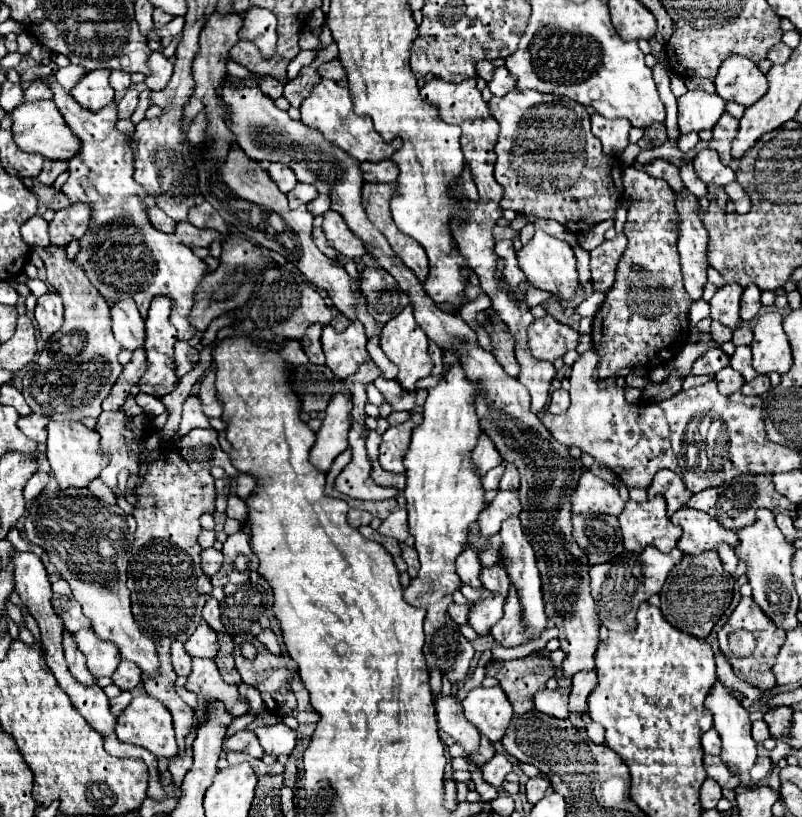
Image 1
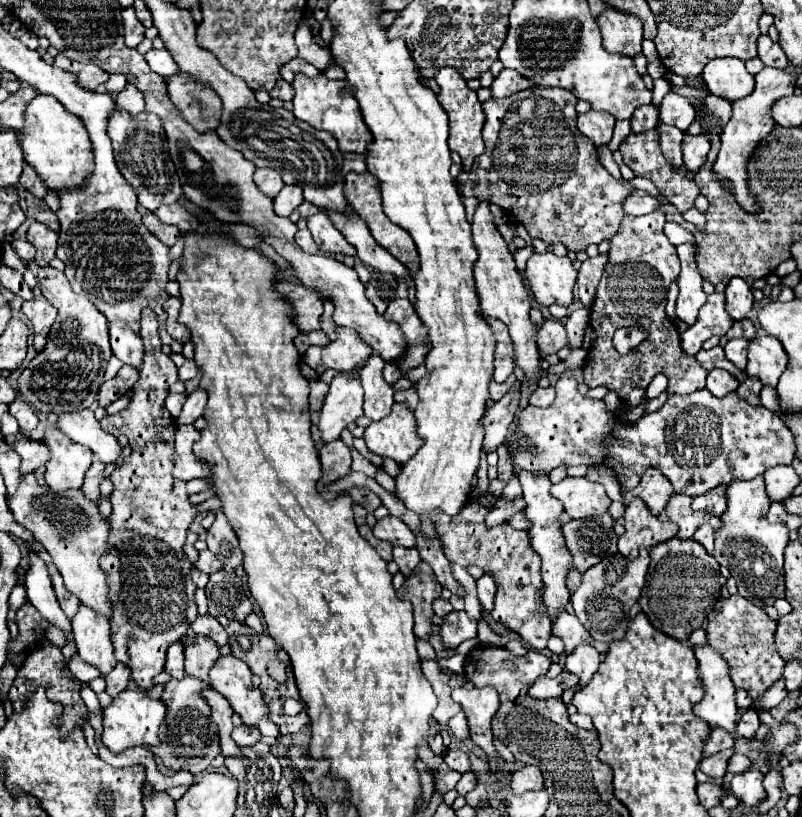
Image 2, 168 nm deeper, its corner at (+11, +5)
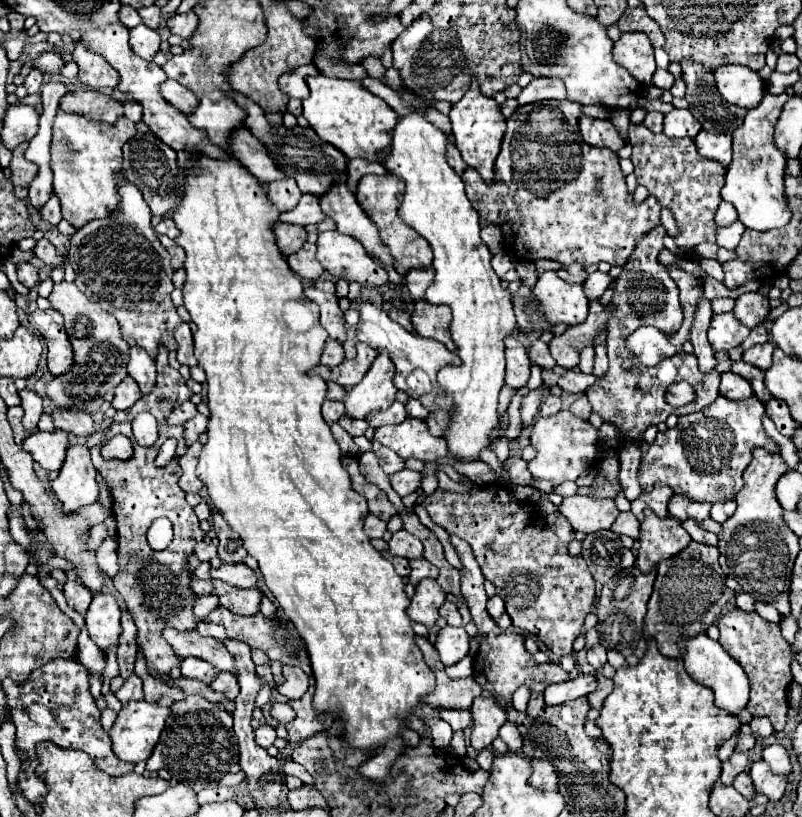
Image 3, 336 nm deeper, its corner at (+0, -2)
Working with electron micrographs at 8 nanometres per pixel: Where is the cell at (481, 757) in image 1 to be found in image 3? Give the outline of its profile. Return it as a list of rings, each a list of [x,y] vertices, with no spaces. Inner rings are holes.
[[[468,710],[464,712],[444,712],[444,720],[452,726],[454,732],[458,730],[470,730],[472,728],[472,714]]]

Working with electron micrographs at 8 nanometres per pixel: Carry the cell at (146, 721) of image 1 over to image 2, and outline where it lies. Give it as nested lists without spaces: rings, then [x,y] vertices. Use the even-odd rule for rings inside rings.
[[[125,689],[121,691],[107,709],[103,709],[103,743],[107,745],[109,751],[113,753],[121,753],[129,747],[149,747],[149,745],[159,745],[159,725],[165,719],[165,703],[163,701],[155,701],[151,697],[147,697],[145,691],[133,691],[133,689]]]

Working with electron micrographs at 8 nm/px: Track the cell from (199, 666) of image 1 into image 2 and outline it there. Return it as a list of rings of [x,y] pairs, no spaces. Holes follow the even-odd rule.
[[[185,677],[183,681],[169,681],[165,685],[165,691],[161,695],[163,703],[167,705],[167,715],[165,721],[161,723],[159,729],[159,737],[161,737],[161,745],[157,747],[149,747],[149,751],[159,757],[163,761],[165,767],[173,769],[173,771],[191,771],[191,773],[201,773],[205,771],[211,761],[219,755],[219,735],[217,735],[217,725],[213,725],[211,719],[211,709],[207,705],[207,701],[197,695],[201,693],[205,687],[209,687],[207,681],[199,681],[195,677]],[[175,751],[199,751],[199,757],[177,757]]]

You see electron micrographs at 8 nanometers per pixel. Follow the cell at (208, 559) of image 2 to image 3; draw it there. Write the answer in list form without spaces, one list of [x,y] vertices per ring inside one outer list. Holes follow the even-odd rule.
[[[220,564],[218,568],[210,570],[210,576],[222,582],[228,582],[236,588],[254,588],[256,586],[256,574],[246,564]]]

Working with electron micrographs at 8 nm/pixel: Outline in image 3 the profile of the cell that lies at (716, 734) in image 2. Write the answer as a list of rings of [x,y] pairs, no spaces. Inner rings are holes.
[[[738,734],[738,738],[736,738],[736,748],[734,748],[734,752],[748,752],[752,746],[756,744],[756,740],[754,740],[754,736],[752,734]]]

